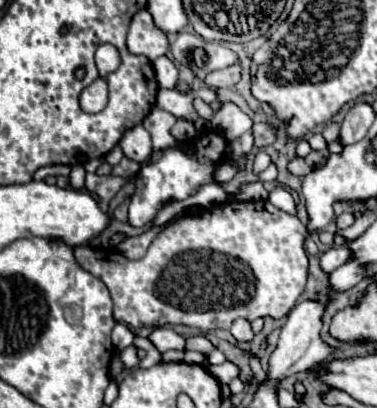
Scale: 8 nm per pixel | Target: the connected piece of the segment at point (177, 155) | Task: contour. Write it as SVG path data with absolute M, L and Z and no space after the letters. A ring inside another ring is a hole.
M206 132L198 140L192 142L194 150L182 152L182 150L166 150L164 156L154 164L144 164L142 172L136 178L136 194L130 200L130 212L128 212L128 224L134 228L142 228L150 220L154 220L156 212L162 208L162 204L170 198L174 200L186 200L188 196L196 194L202 184L212 182L212 170L214 166L224 158L226 140L218 132Z

